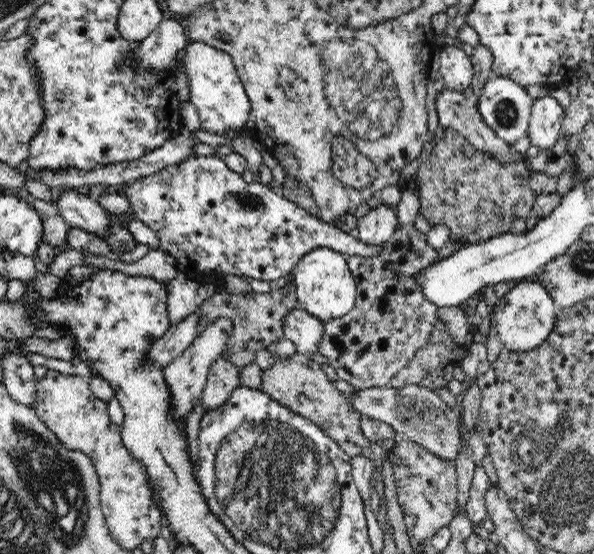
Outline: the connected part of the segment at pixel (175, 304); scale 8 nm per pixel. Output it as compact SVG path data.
M178 273L167 287L167 311L170 326L177 325L188 316L198 312L202 300L198 296L199 283Z

